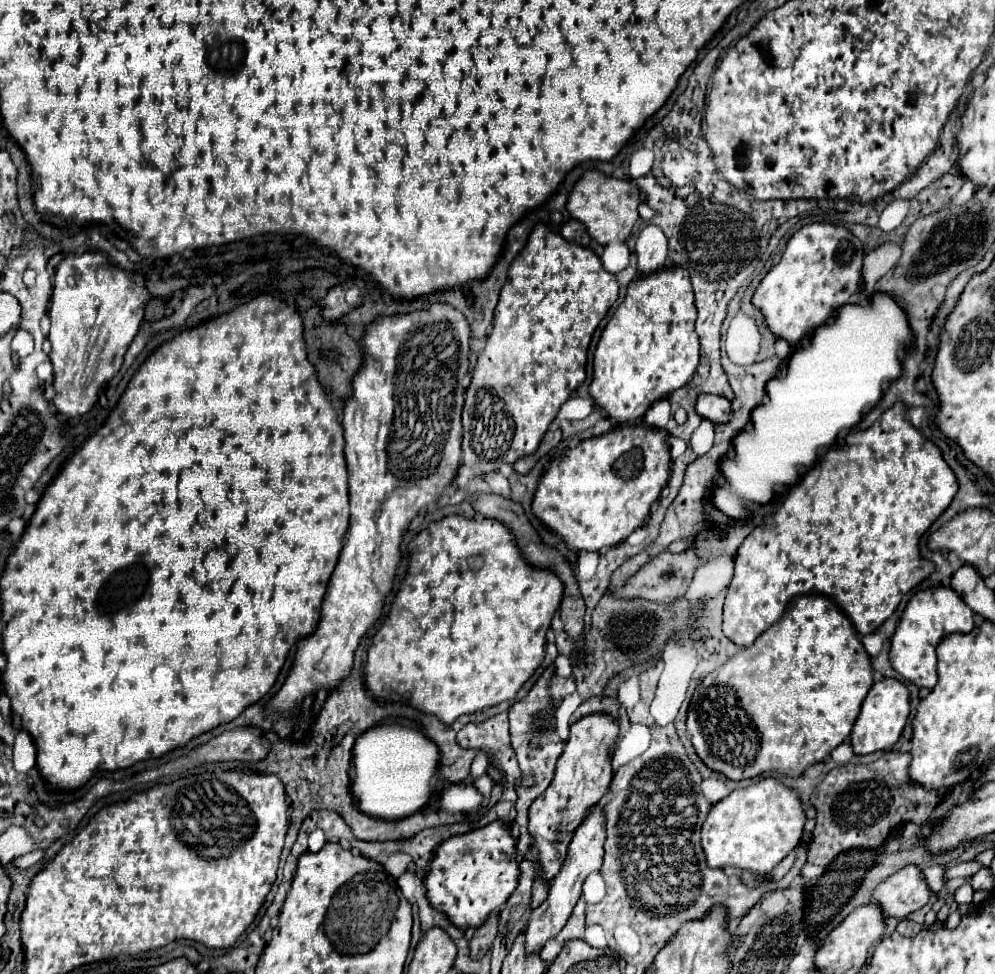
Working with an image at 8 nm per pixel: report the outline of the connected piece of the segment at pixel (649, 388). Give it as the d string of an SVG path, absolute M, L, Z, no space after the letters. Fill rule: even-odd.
M672 267L660 269L648 275L638 275L626 291L626 299L616 309L608 325L604 327L596 353L594 353L594 379L590 383L590 395L594 403L602 407L608 417L618 419L618 423L638 421L646 409L660 397L668 397L668 393L686 385L700 359L700 341L694 331L696 323L696 307L694 307L694 291L686 269Z

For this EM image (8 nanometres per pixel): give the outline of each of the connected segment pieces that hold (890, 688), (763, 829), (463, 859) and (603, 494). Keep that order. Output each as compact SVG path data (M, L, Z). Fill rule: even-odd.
M882 679L878 683L874 683L870 693L864 699L860 715L852 727L850 743L854 747L854 753L866 755L866 753L874 753L880 749L890 749L902 735L908 715L910 715L910 695L908 695L908 687L902 681Z
M776 777L736 789L712 805L702 825L702 849L710 867L734 865L754 873L770 873L802 839L806 813L798 793Z
M492 821L492 825L450 837L436 849L426 875L428 901L440 911L444 909L444 913L462 929L480 927L488 913L506 903L510 893L516 889L518 873L516 839L510 825Z
M620 425L612 431L584 439L576 449L568 451L566 457L552 459L548 471L542 475L536 497L532 503L532 513L556 531L572 551L606 551L622 543L636 527L646 523L652 503L660 497L670 475L670 435L664 429L638 425Z

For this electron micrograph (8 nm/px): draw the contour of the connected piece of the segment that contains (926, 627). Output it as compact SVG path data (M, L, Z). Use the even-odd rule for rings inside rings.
M930 587L914 593L914 597L908 601L900 623L896 627L896 633L892 637L890 647L890 663L892 663L892 651L894 651L894 669L908 681L912 681L918 687L932 689L937 681L937 654L938 643L950 635L950 633L966 633L974 627L974 613L964 605L962 597L950 589L950 587Z

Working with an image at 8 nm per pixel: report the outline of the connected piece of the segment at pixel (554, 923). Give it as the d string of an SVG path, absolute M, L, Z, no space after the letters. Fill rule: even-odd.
M596 805L596 809L592 809L592 813L588 813L588 817L580 823L580 829L576 829L568 847L568 855L562 863L562 869L550 881L548 899L538 909L534 909L528 919L528 925L526 925L526 951L528 953L542 949L544 943L552 939L566 925L578 897L582 895L584 879L592 871L598 871L602 867L602 857L604 857L604 805Z

